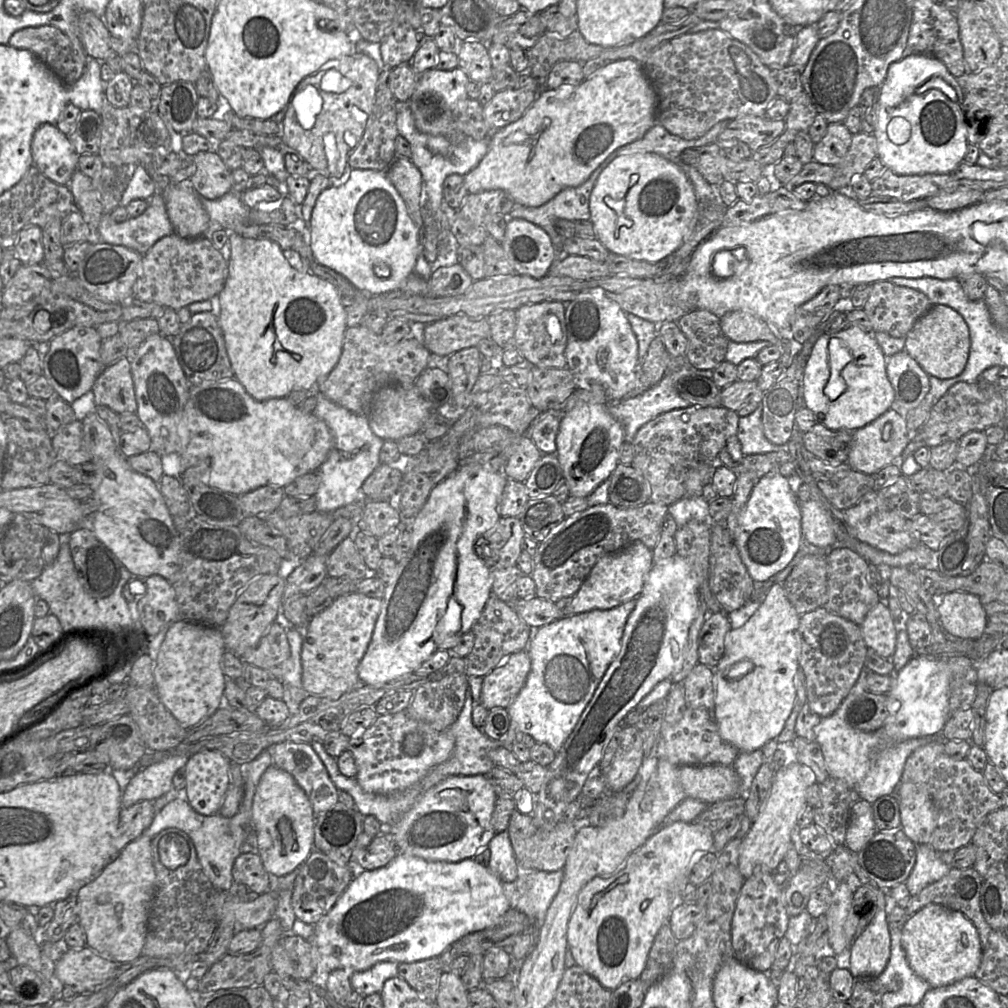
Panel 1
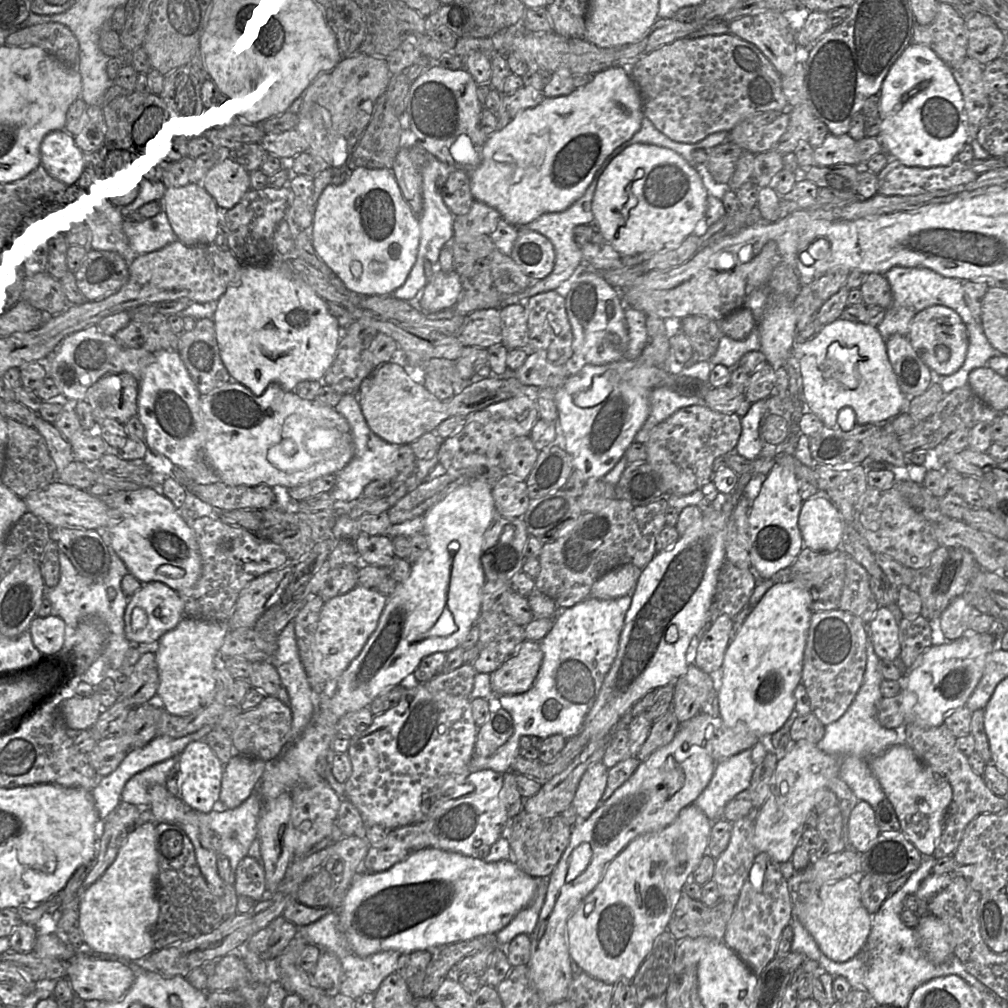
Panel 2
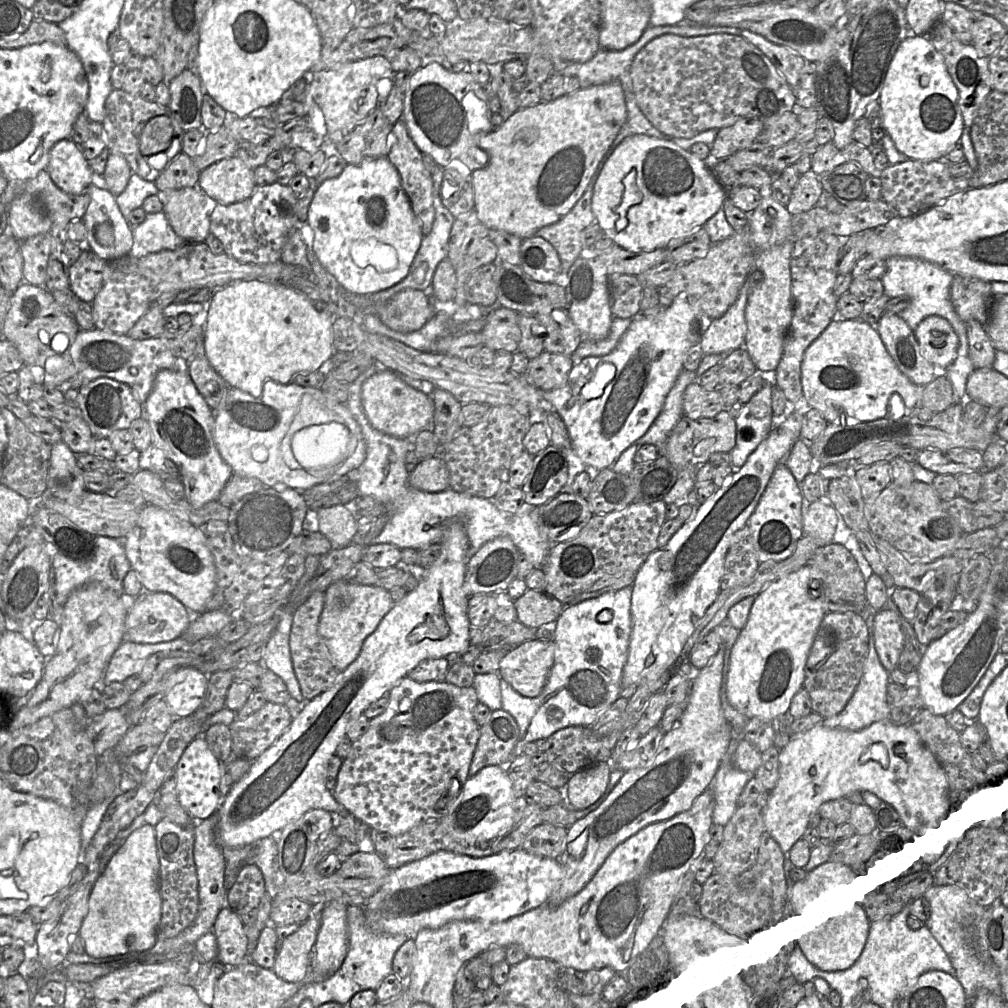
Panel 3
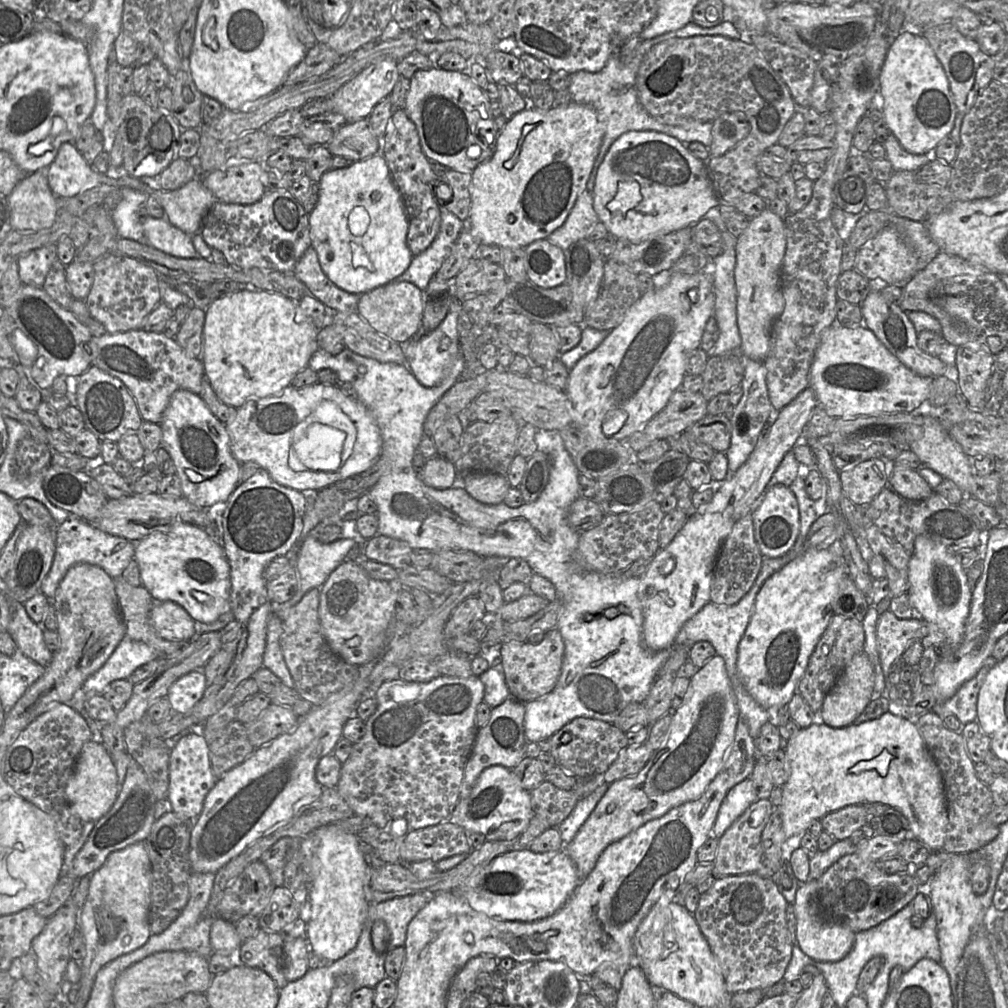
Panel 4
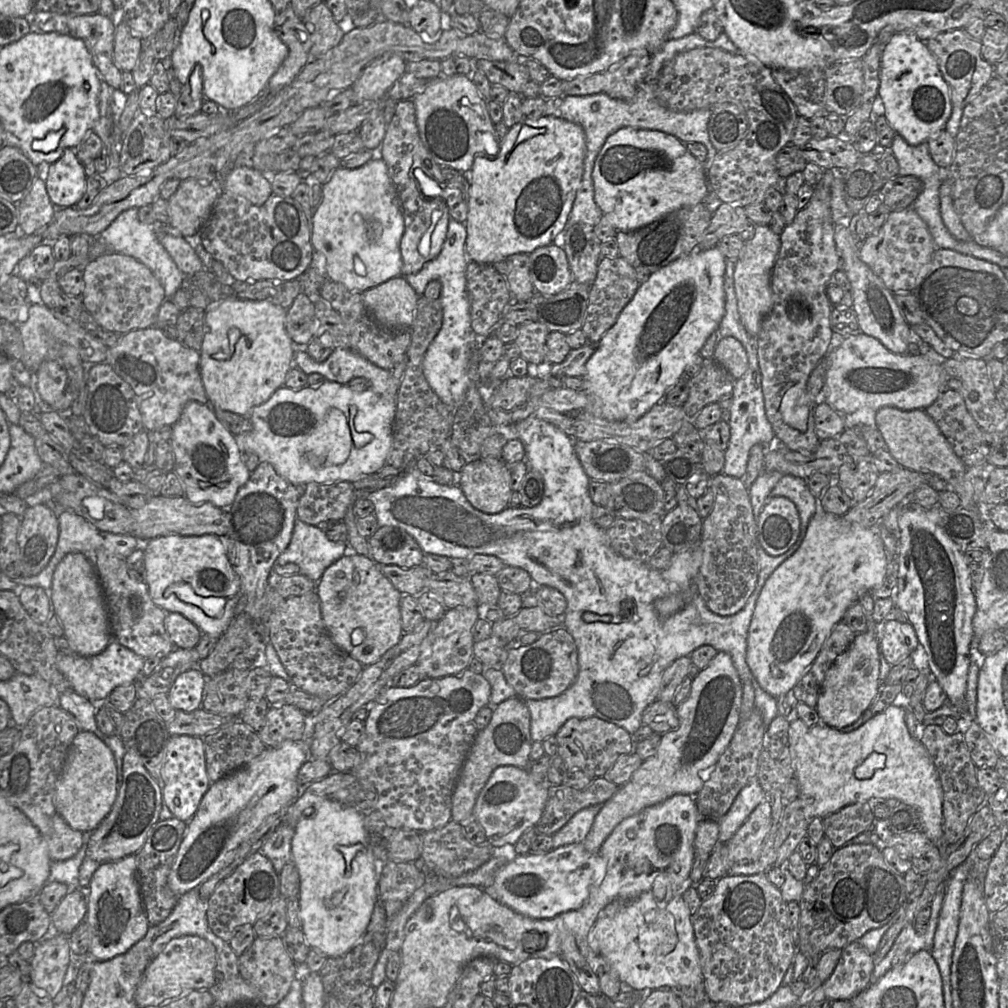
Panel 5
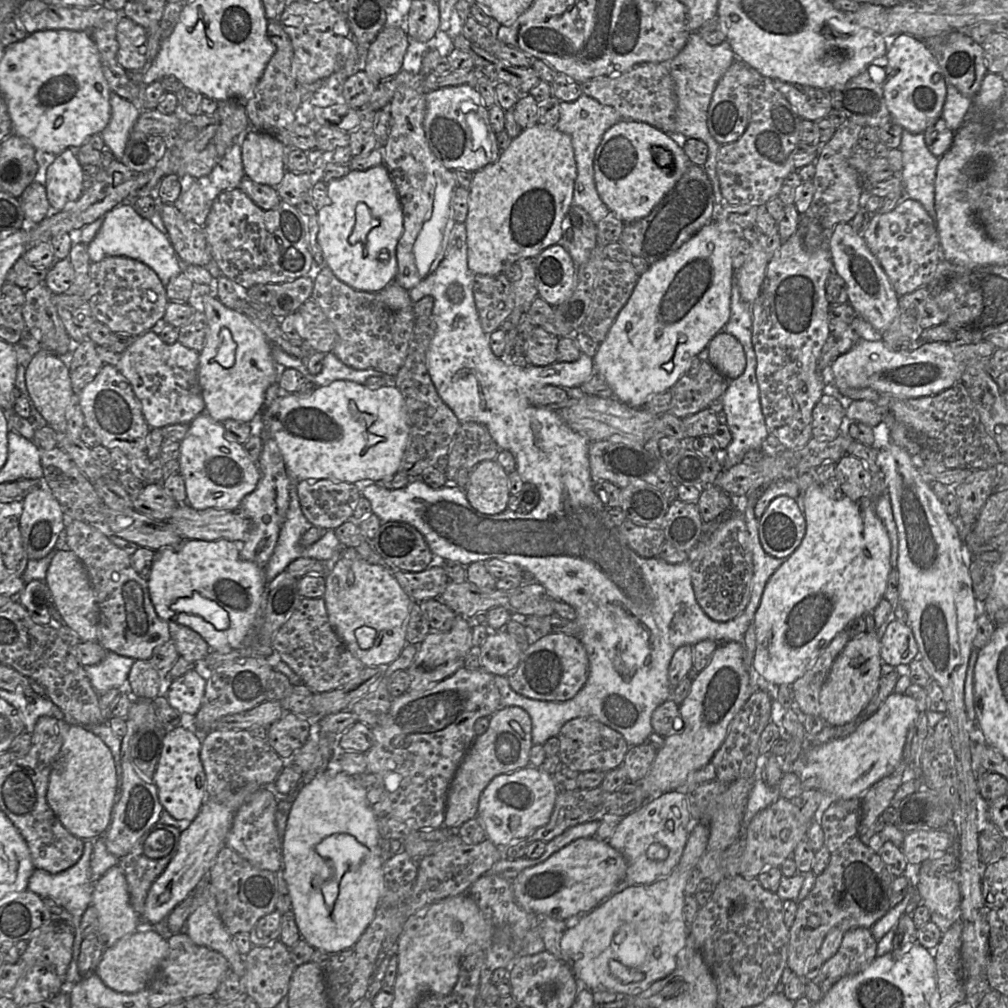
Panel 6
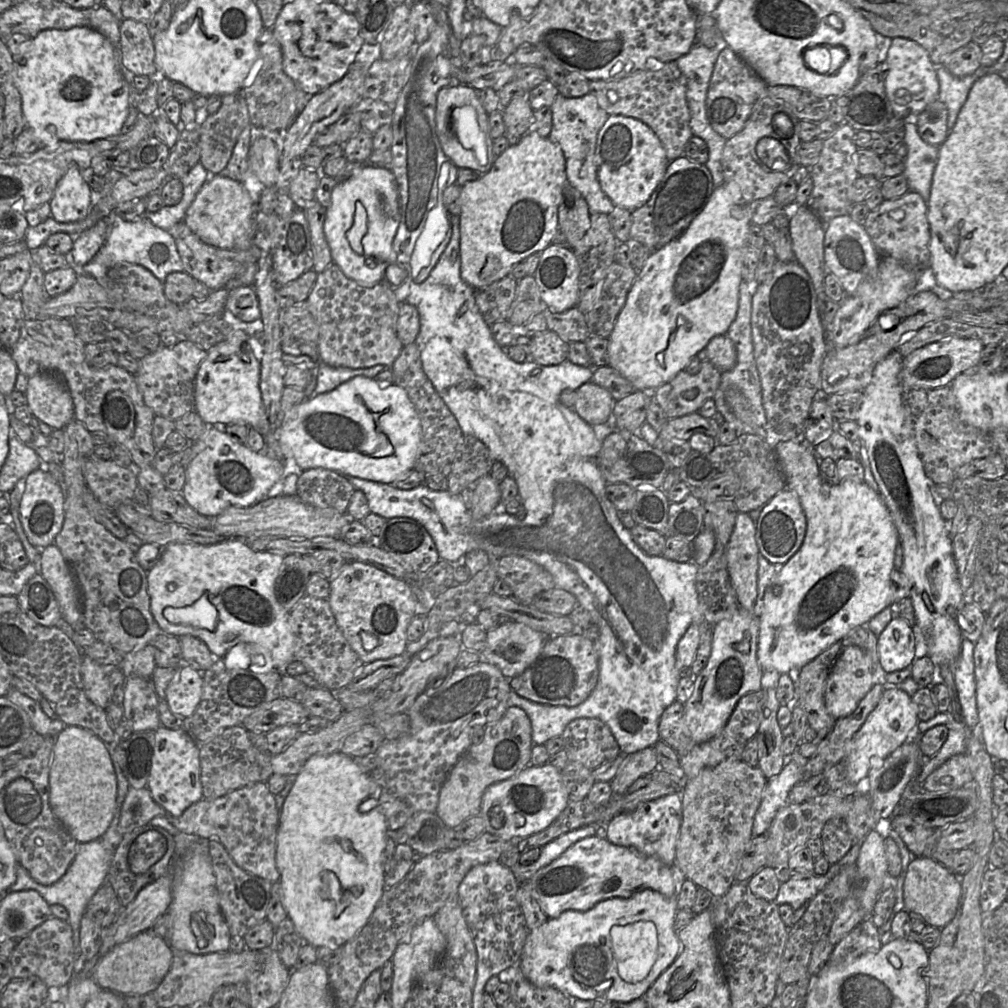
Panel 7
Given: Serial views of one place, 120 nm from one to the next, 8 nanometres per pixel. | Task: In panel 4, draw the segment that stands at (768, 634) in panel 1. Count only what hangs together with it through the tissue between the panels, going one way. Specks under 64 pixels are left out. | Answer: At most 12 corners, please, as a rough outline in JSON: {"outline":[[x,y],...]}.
{"outline":[[841,541],[762,585],[738,645],[748,693],[788,705],[848,574]]}

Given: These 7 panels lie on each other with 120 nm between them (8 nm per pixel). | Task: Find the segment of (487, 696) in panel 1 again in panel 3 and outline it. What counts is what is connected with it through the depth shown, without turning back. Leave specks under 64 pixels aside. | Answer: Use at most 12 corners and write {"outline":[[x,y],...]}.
{"outline":[[528,640],[505,653],[498,675],[537,697],[553,665],[552,640]]}

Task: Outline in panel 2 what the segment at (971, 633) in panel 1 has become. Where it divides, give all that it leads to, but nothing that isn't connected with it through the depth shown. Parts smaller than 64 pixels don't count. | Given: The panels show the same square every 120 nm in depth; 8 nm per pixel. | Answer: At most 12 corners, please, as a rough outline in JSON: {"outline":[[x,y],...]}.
{"outline":[[962,596],[940,615],[946,640],[968,633],[975,610]]}

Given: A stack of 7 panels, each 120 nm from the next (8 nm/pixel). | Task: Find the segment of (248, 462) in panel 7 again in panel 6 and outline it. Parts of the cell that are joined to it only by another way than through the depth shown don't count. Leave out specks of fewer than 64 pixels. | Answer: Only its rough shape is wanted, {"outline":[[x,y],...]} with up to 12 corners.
{"outline":[[205,412],[180,441],[196,510],[237,510],[260,479],[244,446]]}

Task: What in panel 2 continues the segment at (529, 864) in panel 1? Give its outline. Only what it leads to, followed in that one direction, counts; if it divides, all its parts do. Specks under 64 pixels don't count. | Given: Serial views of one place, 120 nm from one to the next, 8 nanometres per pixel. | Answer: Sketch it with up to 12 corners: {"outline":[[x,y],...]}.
{"outline":[[522,810],[505,836],[512,859],[548,878],[569,844],[561,815]]}

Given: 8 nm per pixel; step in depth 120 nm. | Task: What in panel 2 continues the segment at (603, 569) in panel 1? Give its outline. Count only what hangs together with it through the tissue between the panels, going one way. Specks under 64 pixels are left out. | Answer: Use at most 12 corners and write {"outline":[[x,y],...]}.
{"outline":[[621,565],[592,585],[589,597],[632,595],[641,572]]}

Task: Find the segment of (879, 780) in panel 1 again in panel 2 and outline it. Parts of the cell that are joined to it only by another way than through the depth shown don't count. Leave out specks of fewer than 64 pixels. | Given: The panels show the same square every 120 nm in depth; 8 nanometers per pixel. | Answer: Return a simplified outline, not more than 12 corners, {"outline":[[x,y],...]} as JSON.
{"outline":[[866,642],[863,681],[817,746],[840,759],[839,777],[875,807],[886,796],[870,760],[905,744],[882,727],[880,658]]}

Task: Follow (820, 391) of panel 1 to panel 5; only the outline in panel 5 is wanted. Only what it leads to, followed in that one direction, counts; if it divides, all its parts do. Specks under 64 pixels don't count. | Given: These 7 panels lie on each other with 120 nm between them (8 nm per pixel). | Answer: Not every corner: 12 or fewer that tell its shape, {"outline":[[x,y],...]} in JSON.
{"outline":[[861,331],[826,356],[825,400],[926,409],[946,385],[944,358],[895,354]]}

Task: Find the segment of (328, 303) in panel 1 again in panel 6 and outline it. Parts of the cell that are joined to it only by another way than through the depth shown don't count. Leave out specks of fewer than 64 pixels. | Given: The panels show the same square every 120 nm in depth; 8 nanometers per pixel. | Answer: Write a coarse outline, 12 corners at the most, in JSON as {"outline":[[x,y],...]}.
{"outline":[[205,294],[198,383],[212,420],[249,423],[278,383],[272,344]]}

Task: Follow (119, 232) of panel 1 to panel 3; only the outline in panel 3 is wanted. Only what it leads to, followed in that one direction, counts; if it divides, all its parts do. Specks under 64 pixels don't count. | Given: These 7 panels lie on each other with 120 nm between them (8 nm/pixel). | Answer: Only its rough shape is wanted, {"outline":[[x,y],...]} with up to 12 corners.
{"outline":[[163,211],[132,226],[138,255],[175,250],[186,241]]}

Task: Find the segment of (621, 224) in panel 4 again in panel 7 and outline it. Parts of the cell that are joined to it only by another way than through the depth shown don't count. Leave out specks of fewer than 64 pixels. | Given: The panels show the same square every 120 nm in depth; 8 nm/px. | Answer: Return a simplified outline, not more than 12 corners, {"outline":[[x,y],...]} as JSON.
{"outline":[[609,115],[595,164],[613,204],[649,200],[669,160],[648,125]]}

